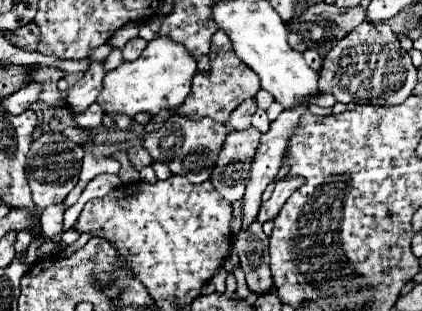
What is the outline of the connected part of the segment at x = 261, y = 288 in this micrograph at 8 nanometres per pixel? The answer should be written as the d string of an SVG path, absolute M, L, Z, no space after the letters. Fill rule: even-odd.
M254 221L242 227L234 235L234 247L240 257L240 267L246 273L246 283L252 293L266 293L272 287L270 257L268 257L268 237L262 225Z

